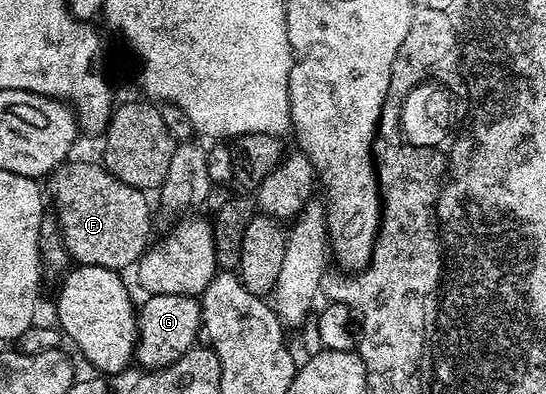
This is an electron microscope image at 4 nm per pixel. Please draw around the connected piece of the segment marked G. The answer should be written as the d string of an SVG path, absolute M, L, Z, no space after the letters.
M157 295L147 298L144 306L137 310L139 320L139 338L135 341L136 363L143 365L144 371L160 370L173 364L185 352L189 352L200 337L202 312L200 299L189 295Z

